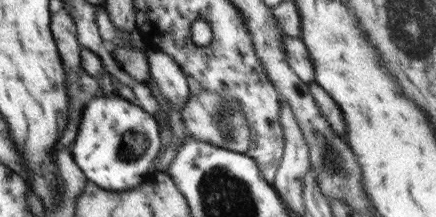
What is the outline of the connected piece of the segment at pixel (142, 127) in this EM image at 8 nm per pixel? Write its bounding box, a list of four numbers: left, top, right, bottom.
[72,94,161,192]

